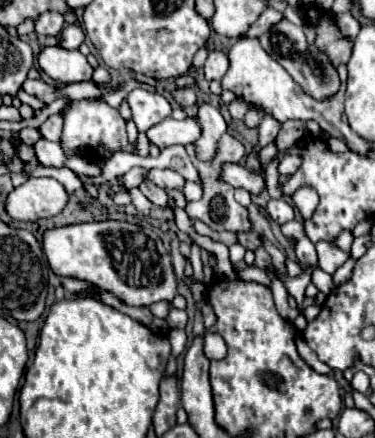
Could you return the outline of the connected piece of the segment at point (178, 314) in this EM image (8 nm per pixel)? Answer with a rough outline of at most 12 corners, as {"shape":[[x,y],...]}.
{"shape":[[170,308],[168,326],[184,330],[186,312]]}

